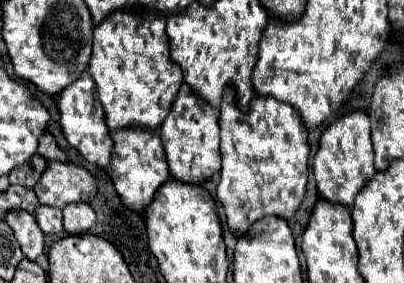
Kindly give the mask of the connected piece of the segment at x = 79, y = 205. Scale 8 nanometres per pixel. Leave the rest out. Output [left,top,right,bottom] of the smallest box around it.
[63,202,95,234]

